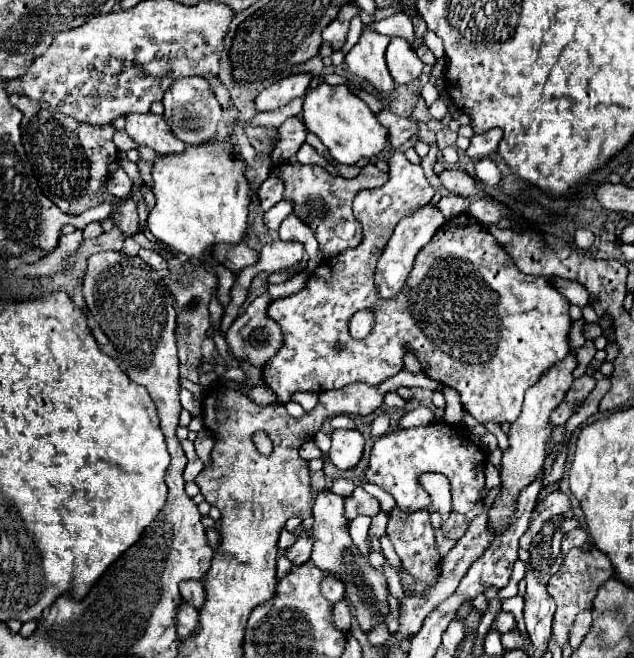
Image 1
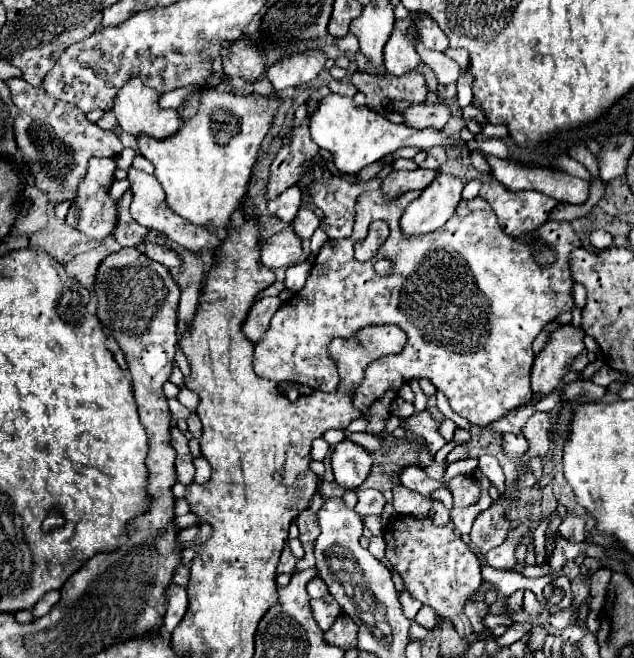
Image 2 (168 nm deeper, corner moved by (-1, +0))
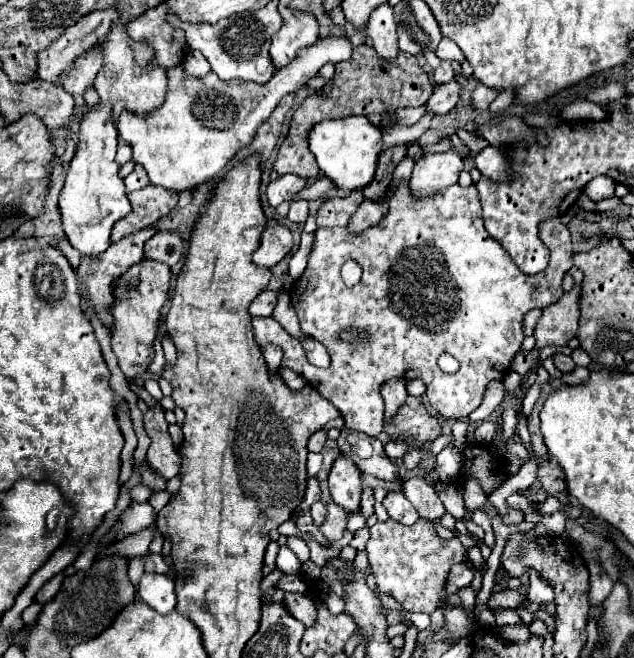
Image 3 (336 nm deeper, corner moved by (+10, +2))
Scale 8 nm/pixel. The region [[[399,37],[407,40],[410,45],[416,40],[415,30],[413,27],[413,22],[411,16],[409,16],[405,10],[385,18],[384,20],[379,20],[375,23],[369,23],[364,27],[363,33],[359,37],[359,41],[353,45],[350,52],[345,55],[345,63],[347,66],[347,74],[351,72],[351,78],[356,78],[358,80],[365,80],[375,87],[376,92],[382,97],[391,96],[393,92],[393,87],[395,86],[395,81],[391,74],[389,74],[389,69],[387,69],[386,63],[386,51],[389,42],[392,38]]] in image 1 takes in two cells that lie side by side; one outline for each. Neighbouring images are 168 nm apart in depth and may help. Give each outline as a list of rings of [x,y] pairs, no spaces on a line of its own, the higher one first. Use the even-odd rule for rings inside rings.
[[[405,10],[384,20],[379,20],[372,24],[369,23],[367,26],[380,34],[390,36],[391,39],[395,37],[404,38],[410,45],[413,45],[416,40],[411,16]]]
[[[365,26],[359,41],[344,57],[347,74],[351,72],[351,78],[364,79],[371,83],[382,97],[391,96],[395,86],[386,63],[387,46],[391,40],[390,36]]]

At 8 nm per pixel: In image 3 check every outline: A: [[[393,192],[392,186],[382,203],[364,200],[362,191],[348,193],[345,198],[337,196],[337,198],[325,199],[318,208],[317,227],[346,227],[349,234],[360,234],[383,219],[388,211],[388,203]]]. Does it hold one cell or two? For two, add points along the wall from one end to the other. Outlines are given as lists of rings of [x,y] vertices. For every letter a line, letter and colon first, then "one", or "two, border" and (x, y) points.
A: two, border (363, 199), (348, 219), (346, 226)

